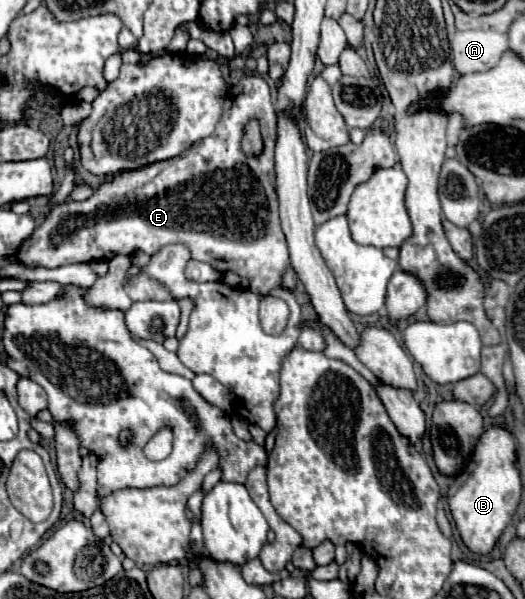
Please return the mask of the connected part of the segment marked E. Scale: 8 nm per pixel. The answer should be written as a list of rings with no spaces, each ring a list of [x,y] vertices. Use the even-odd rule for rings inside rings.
[[[245,76],[239,84],[231,86],[227,92],[227,102],[223,116],[215,128],[215,134],[195,142],[189,150],[185,150],[179,158],[171,158],[159,162],[157,168],[161,172],[153,178],[153,170],[143,168],[137,172],[123,172],[117,174],[111,182],[101,184],[95,194],[85,202],[67,200],[63,204],[55,204],[45,220],[35,228],[35,232],[19,246],[17,262],[27,268],[59,268],[67,264],[91,262],[91,260],[111,260],[113,254],[133,254],[141,250],[145,254],[155,254],[159,248],[183,242],[191,248],[193,260],[207,262],[215,266],[219,272],[233,270],[239,276],[249,278],[251,290],[263,294],[259,306],[259,320],[261,328],[267,334],[281,334],[289,320],[289,306],[281,300],[271,296],[273,288],[281,288],[281,278],[289,266],[289,252],[287,242],[279,224],[279,202],[275,192],[275,174],[273,174],[273,146],[277,140],[277,116],[271,102],[271,92],[267,82],[261,76]],[[249,118],[259,118],[261,122],[261,136],[265,142],[263,154],[259,156],[245,156],[241,152],[241,136],[243,126]]]

